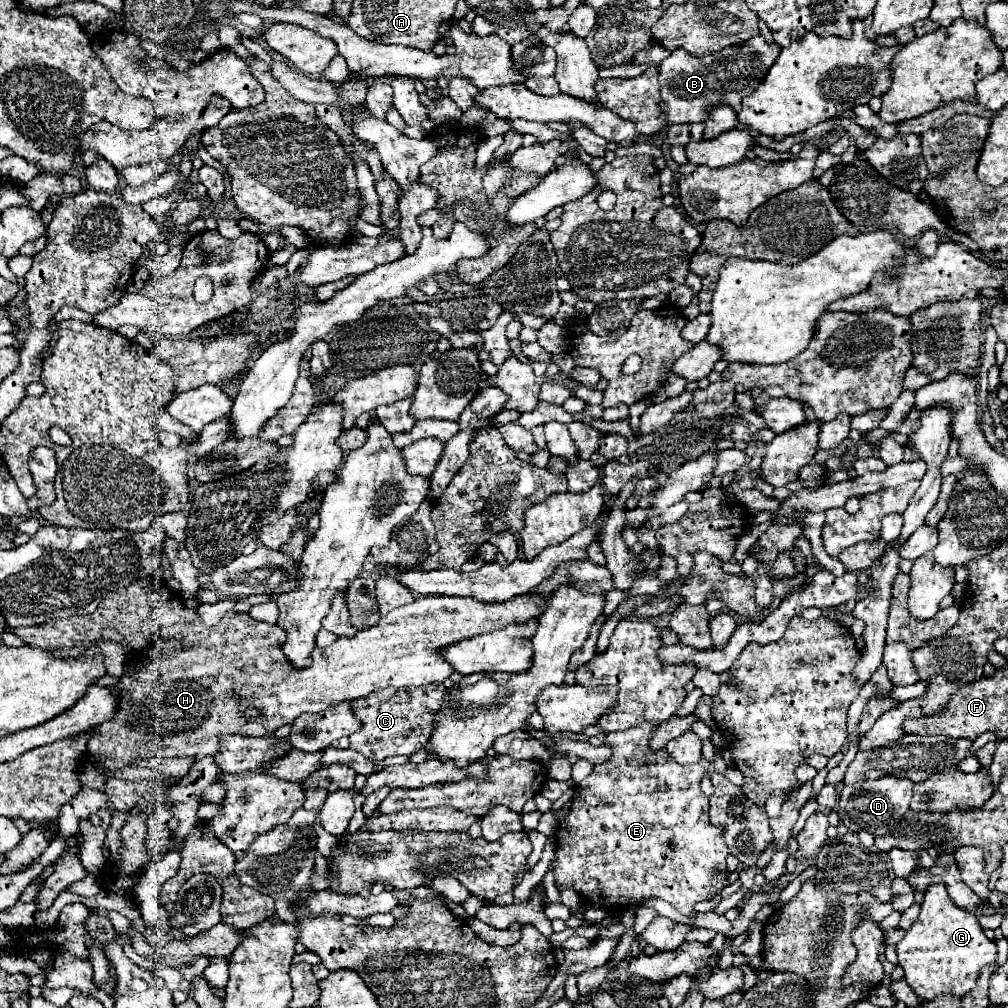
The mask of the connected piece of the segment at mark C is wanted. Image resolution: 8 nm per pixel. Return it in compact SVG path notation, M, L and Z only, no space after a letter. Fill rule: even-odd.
M440 682L422 686L394 688L392 686L372 692L366 698L350 702L352 712L362 722L362 730L352 734L350 748L372 760L384 760L388 756L412 756L424 744L434 728L434 718L440 714L448 696L446 686Z

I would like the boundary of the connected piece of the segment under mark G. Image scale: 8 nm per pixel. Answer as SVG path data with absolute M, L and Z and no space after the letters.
M932 884L924 892L916 922L898 942L896 954L898 964L904 968L904 978L916 996L934 1000L946 992L966 996L976 986L982 966L996 962L996 944L986 938L976 916L952 904L944 884Z

